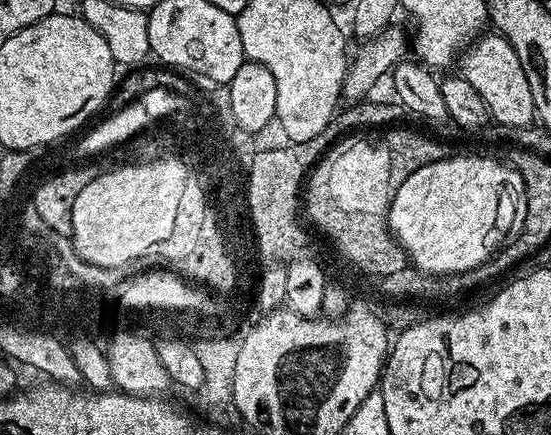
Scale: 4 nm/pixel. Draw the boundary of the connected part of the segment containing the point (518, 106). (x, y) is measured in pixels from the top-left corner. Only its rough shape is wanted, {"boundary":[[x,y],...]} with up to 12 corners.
{"boundary":[[483,33],[462,52],[460,75],[503,128],[535,122],[516,49]]}

